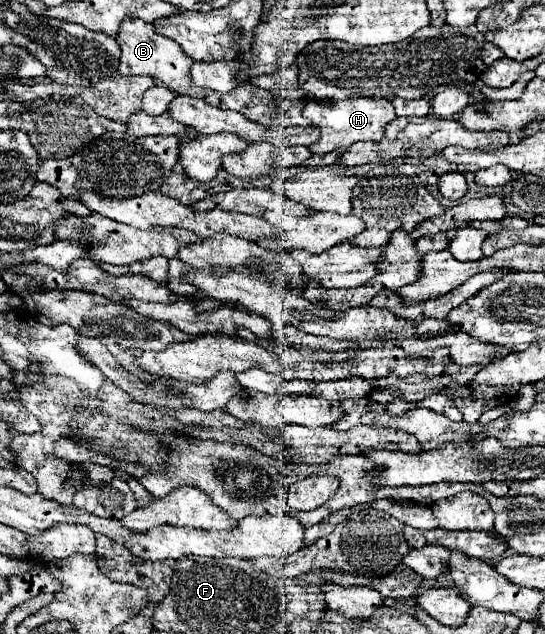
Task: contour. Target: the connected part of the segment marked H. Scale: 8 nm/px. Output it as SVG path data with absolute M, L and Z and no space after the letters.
M347 99L337 103L309 101L303 115L309 117L320 131L319 141L309 147L314 154L325 154L341 147L345 149L357 141L379 142L384 136L385 127L395 119L393 105L387 99Z

